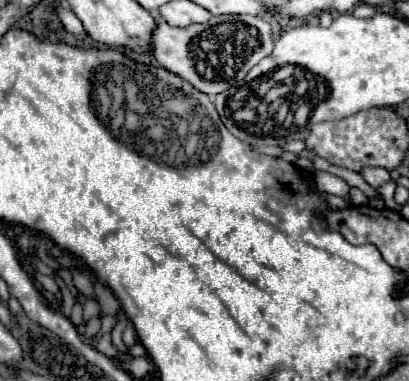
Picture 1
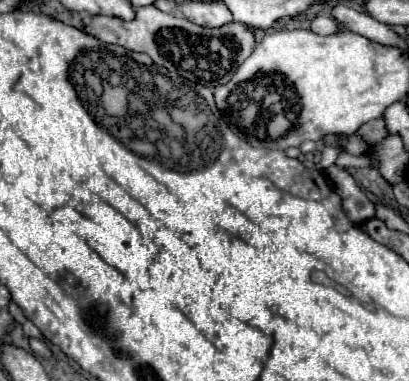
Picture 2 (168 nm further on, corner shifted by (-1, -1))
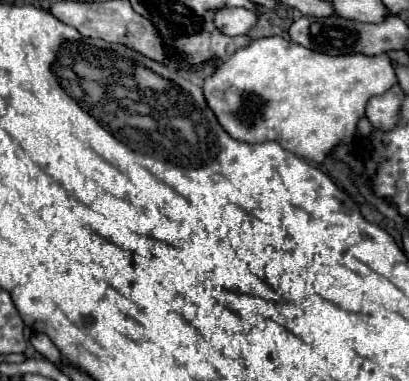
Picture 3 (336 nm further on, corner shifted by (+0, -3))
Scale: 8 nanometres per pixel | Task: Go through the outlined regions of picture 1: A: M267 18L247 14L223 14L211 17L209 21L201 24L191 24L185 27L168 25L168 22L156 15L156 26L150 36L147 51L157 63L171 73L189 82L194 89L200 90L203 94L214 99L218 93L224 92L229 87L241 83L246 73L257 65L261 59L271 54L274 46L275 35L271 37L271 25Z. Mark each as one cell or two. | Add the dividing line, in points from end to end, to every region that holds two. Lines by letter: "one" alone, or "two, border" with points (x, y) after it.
A: one

